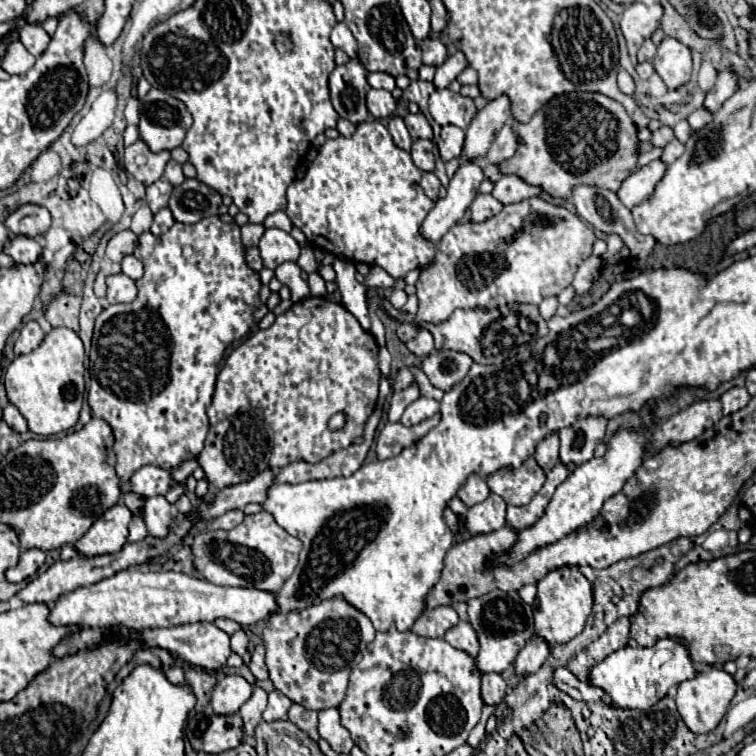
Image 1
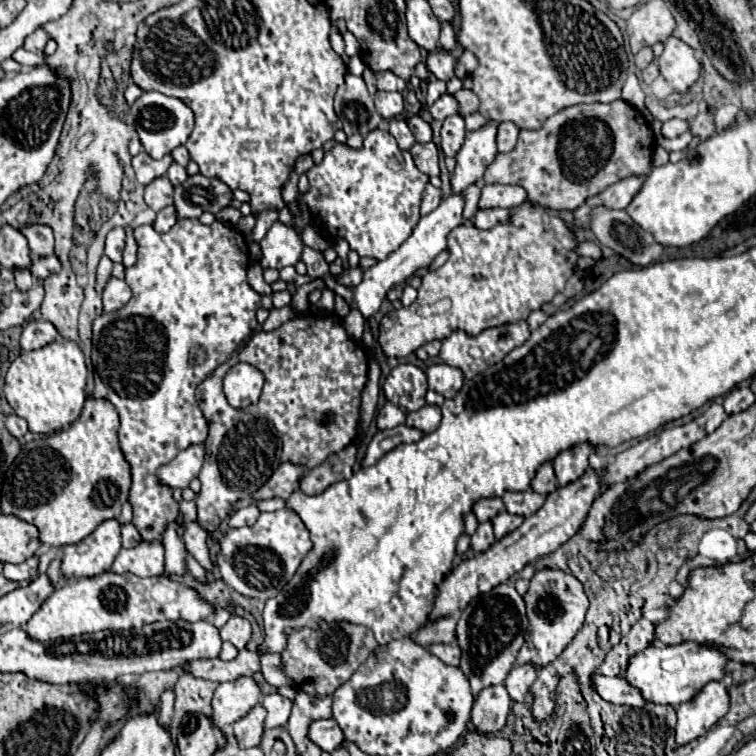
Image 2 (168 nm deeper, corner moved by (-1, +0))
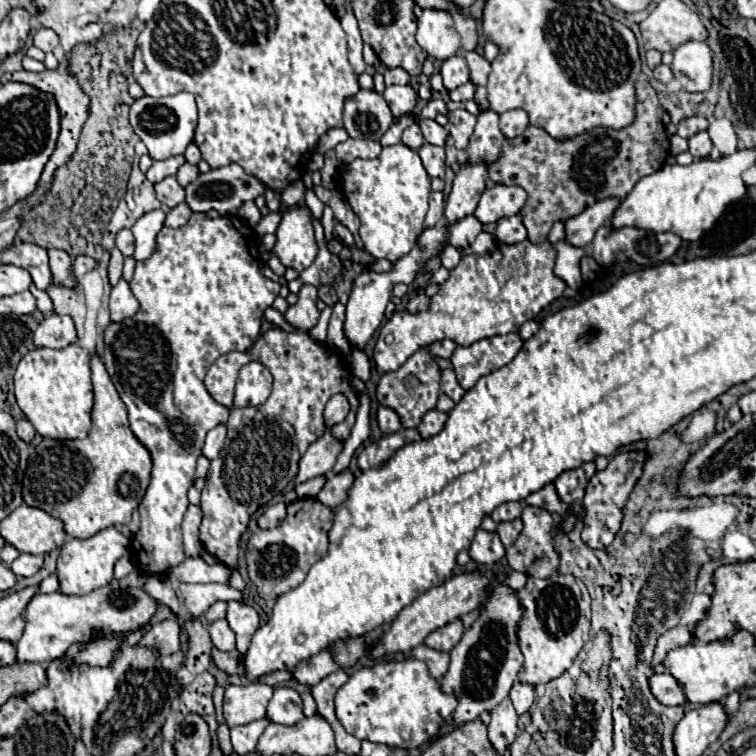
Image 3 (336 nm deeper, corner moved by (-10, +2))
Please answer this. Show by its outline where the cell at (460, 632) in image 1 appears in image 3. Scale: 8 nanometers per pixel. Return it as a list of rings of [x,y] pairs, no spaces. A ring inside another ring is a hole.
[[[419,644],[417,648],[411,650],[411,656],[417,658],[417,660],[423,660],[427,662],[429,666],[429,672],[433,678],[441,678],[443,674],[447,674],[449,670],[449,662],[451,662],[451,656],[447,652],[441,652],[441,650],[433,650],[425,644]]]

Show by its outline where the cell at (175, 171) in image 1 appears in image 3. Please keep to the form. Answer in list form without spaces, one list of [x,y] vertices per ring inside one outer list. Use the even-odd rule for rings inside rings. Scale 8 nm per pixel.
[[[185,162],[185,164],[179,168],[179,172],[177,172],[177,180],[179,180],[181,186],[187,186],[189,182],[197,180],[197,176],[199,176],[199,168],[193,166],[193,164],[189,164],[189,162]]]

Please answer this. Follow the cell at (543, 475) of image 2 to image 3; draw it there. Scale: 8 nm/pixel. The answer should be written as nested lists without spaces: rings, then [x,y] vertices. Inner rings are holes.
[[[553,484],[543,486],[543,490],[539,490],[539,492],[535,492],[535,494],[529,494],[529,496],[525,498],[525,502],[531,504],[531,506],[545,508],[545,510],[549,510],[551,514],[557,514],[557,516],[565,514],[565,508],[567,508],[567,506],[559,500],[559,494],[555,494],[555,486],[553,486]]]

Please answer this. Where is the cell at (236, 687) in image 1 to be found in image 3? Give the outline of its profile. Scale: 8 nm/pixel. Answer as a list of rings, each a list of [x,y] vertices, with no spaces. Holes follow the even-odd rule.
[[[261,682],[227,686],[223,700],[223,716],[227,726],[249,724],[257,718],[265,718],[267,704],[271,700],[273,688]]]

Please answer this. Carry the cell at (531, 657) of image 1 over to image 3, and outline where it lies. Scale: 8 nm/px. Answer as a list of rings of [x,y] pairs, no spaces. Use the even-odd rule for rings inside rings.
[[[515,682],[511,692],[509,692],[509,698],[517,710],[517,714],[523,714],[531,708],[533,700],[535,700],[535,688],[531,684],[525,684],[525,682]]]

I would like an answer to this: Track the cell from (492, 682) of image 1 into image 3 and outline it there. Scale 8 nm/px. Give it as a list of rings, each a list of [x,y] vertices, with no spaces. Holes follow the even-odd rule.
[[[505,698],[495,710],[491,710],[489,722],[489,740],[495,750],[501,754],[517,736],[517,712],[511,706],[511,700]]]

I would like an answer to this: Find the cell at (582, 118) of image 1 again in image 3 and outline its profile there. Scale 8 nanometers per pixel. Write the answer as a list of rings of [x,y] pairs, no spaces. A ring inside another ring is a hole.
[[[649,82],[637,84],[635,120],[623,130],[595,128],[575,138],[557,140],[543,128],[529,126],[521,136],[505,140],[499,160],[489,166],[491,180],[501,184],[517,184],[527,190],[529,198],[521,210],[523,224],[531,242],[543,242],[553,222],[565,222],[587,206],[607,196],[625,198],[639,178],[657,172],[669,156],[669,136],[661,122],[663,108]]]

